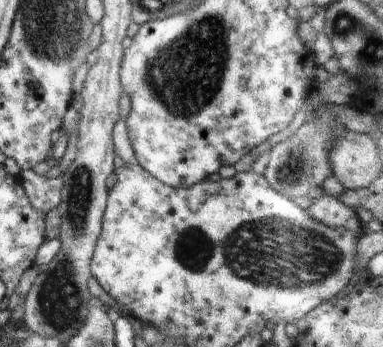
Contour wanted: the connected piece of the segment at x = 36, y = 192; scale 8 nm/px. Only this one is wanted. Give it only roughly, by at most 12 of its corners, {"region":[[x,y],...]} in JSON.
{"region":[[32,169],[19,176],[34,210],[46,216],[58,208],[62,177]]}

